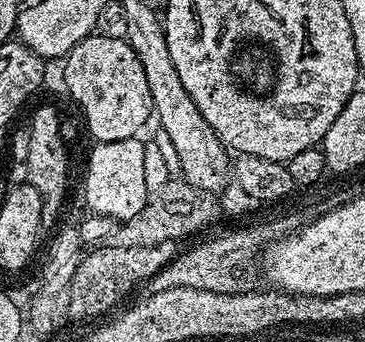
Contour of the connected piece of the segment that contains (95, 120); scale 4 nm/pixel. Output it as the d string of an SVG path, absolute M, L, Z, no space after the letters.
M101 34L88 35L64 56L65 87L81 106L85 123L97 143L131 139L151 119L153 102L147 89L147 76L143 74L143 65L139 65L139 57L135 57L124 38L112 39Z

